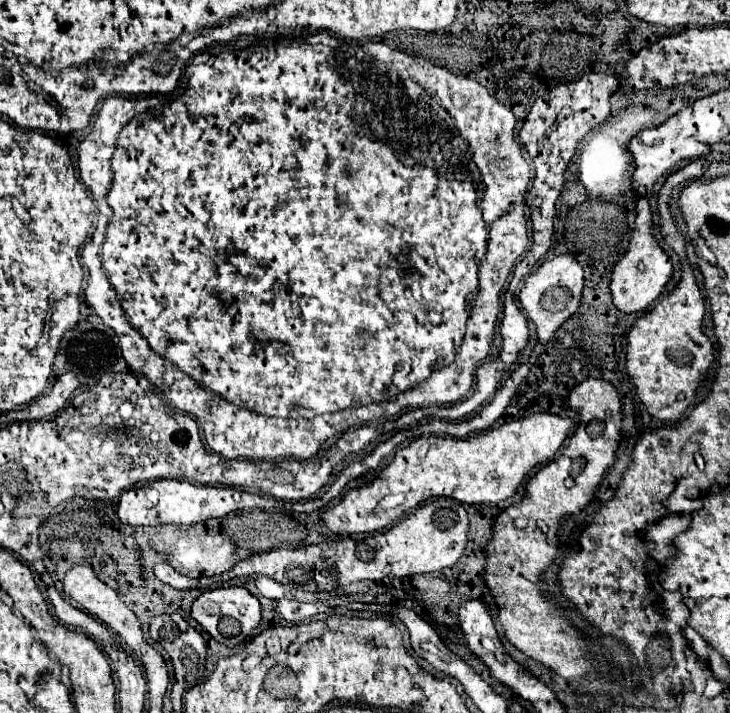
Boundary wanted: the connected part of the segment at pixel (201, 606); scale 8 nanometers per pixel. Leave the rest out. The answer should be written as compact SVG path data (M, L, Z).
M243 586L207 590L191 606L191 616L201 624L201 628L205 632L209 632L217 642L221 642L229 648L245 642L245 638L261 624L261 620L263 620L261 612L263 612L263 606L261 606L259 598L253 596Z

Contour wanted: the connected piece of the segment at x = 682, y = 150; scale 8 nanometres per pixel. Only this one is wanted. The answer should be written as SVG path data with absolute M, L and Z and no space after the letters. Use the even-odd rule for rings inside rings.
M691 106L683 108L681 112L677 112L675 116L671 116L661 126L655 126L655 128L649 128L649 130L641 130L629 142L629 152L635 156L633 184L655 186L663 176L669 174L669 170L675 170L683 162L707 156L711 152L711 146L699 142L697 136L695 136L695 130L689 124L691 124Z

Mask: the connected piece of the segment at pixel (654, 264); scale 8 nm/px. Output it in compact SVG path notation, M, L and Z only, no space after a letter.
M639 212L639 216L635 218L629 250L615 264L611 274L611 294L615 306L623 312L645 312L663 294L671 276L673 276L673 262L653 234L651 212Z

